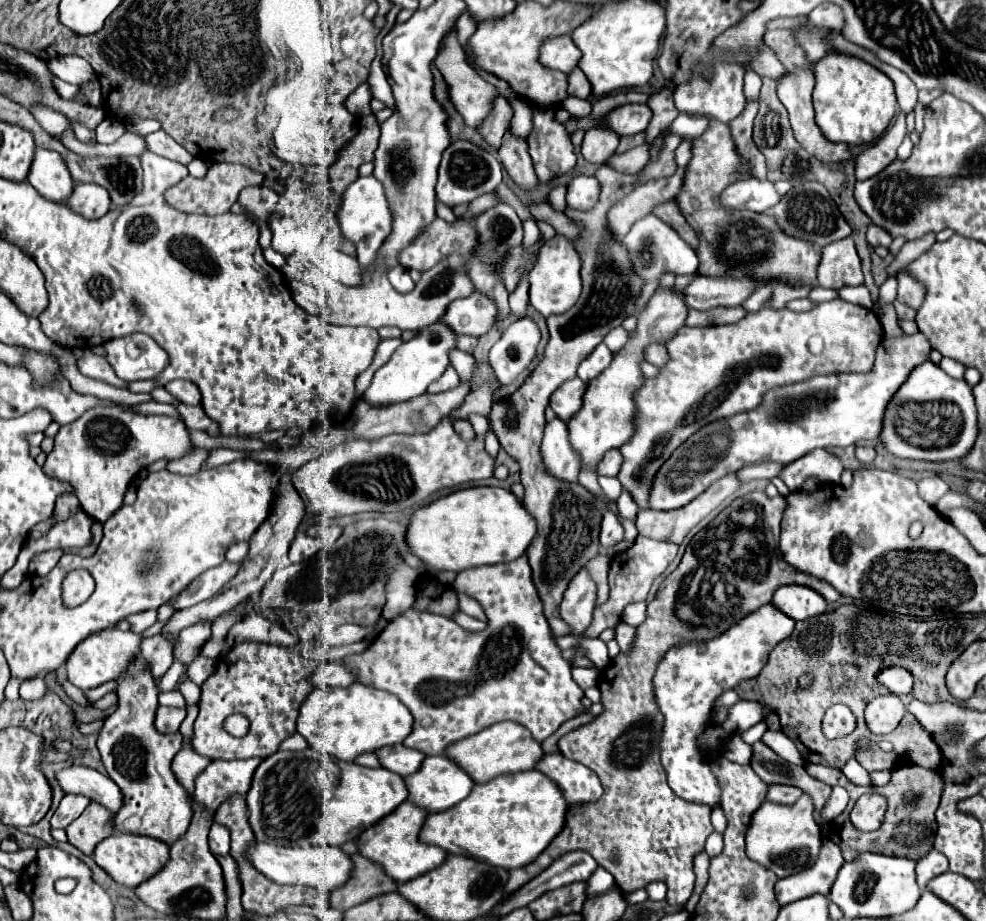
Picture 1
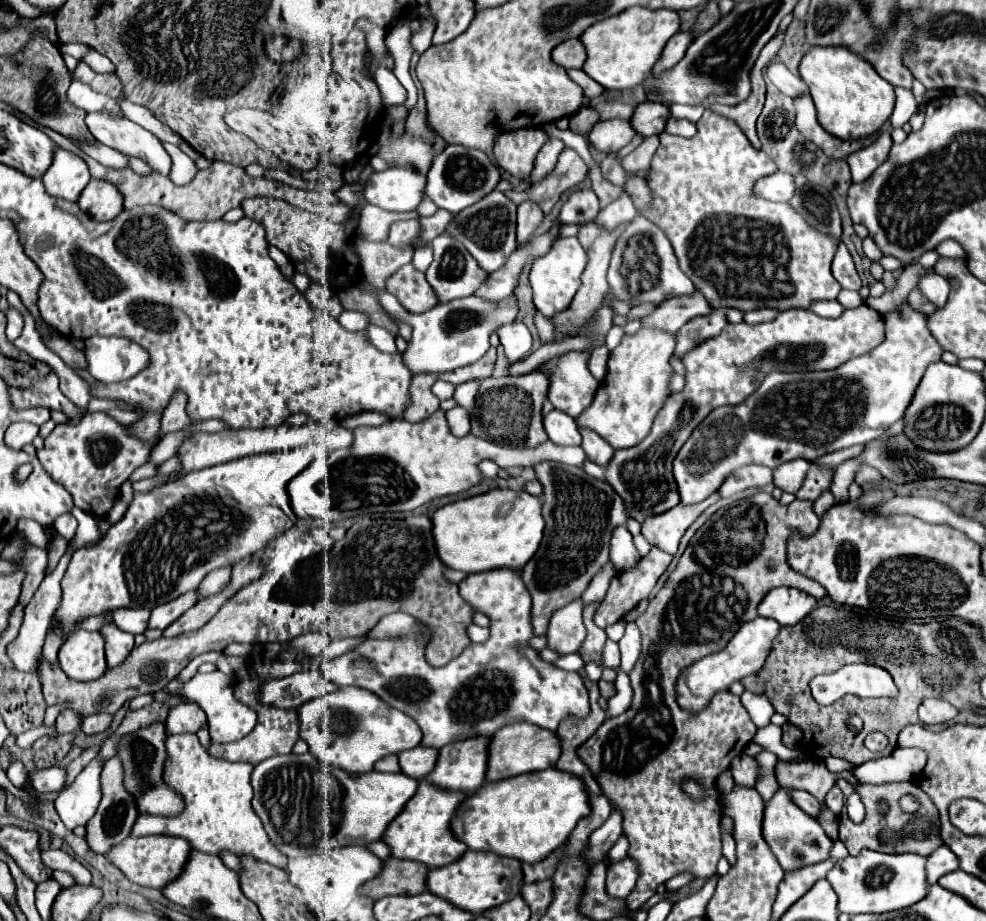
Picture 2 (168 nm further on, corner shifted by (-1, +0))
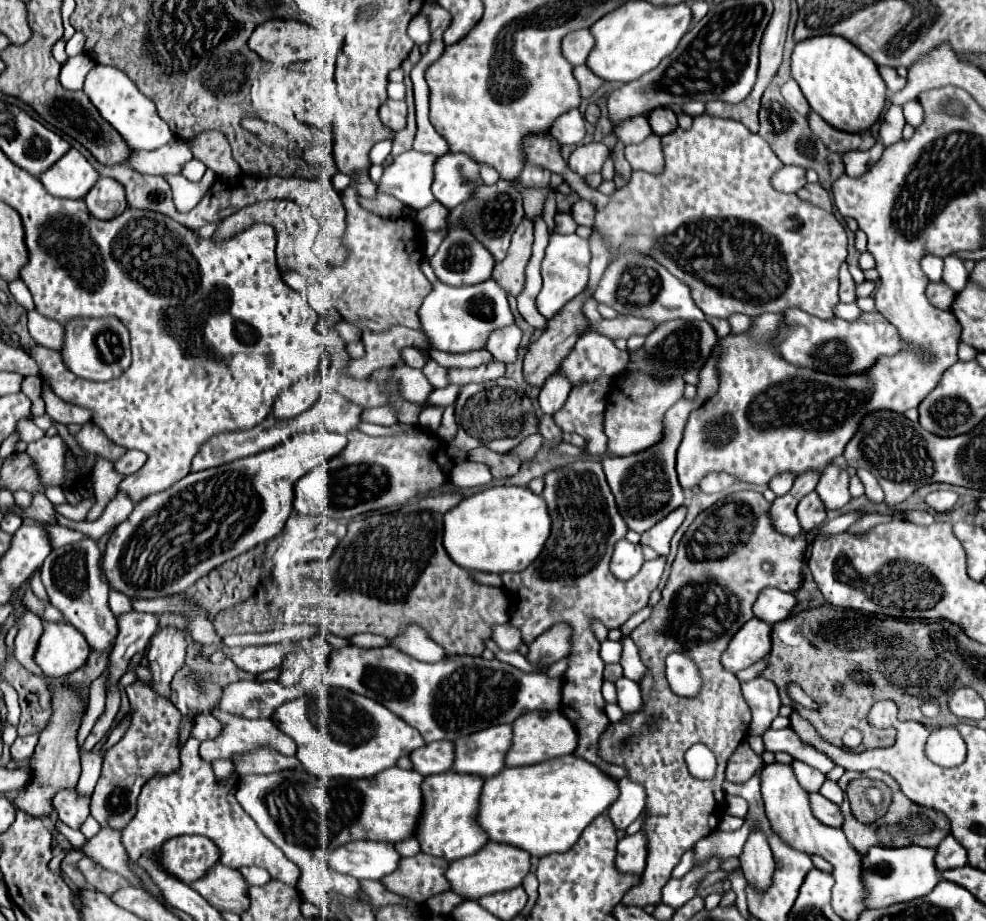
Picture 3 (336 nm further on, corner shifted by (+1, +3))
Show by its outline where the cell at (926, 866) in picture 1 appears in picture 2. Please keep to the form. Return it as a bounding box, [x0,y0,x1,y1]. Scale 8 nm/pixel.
[926,846,958,884]

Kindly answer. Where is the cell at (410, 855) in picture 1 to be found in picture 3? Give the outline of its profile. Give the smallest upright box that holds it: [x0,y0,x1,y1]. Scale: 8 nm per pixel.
[416,771,488,861]

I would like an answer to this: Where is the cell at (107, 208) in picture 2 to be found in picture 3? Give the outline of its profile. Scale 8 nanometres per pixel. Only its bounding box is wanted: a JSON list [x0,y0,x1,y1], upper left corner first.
[84,177,128,219]

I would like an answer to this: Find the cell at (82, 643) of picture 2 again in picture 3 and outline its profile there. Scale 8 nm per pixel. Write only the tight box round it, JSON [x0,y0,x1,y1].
[34,621,90,677]

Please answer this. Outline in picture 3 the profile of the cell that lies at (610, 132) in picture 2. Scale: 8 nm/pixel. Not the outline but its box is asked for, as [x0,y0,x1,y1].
[614,115,652,145]

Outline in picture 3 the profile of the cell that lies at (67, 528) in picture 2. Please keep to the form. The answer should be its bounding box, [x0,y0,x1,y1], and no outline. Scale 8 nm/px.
[12,491,56,521]

